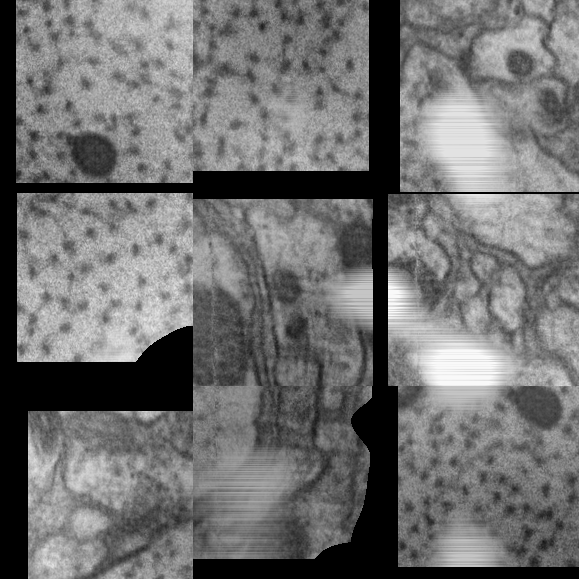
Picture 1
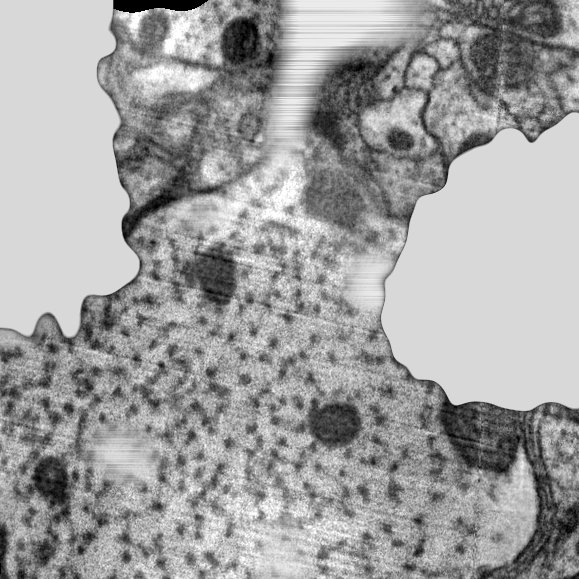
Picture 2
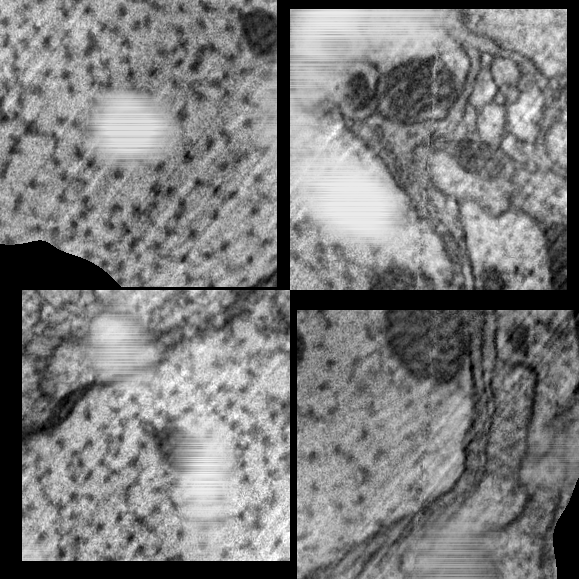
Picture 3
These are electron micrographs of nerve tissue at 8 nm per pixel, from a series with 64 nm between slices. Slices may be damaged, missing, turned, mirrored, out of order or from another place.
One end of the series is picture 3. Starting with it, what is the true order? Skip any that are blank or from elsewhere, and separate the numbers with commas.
3, 1, 2

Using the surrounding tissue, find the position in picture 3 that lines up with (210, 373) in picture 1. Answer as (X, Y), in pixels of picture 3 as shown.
(427, 369)

